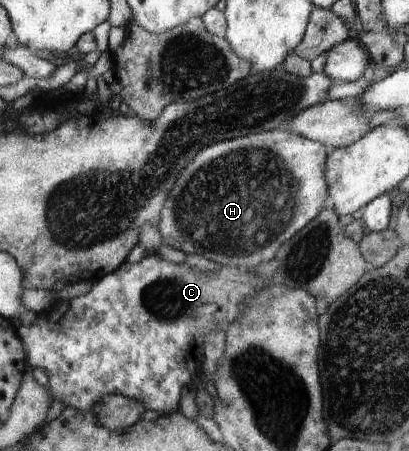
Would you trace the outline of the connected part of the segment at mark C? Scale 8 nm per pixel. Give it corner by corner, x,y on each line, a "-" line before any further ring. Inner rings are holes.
147,252
139,263
130,264
125,261
114,273
109,273
105,276
105,279
93,283
93,287
87,295
68,301
57,301
54,307
39,316
39,320
35,325
29,325
29,327
21,326
17,329
16,335
22,342
28,366
33,369
41,369
49,378
49,388
47,389
53,401
63,401
65,407
76,411
87,411
87,409
93,409
93,405
99,403
103,397
119,393
119,395
125,395
125,398
135,398
146,409
161,411
163,415
167,415
179,409
181,389
185,385
193,389
195,375
199,375
201,372
202,342
204,338
215,330
226,331
240,314
242,303
252,296
251,293
259,291
261,287
263,287
263,283
253,279
251,275
247,275
247,271
243,271
243,269
221,267
215,273
202,272
198,269
191,269
186,263
178,265
163,261
158,253

